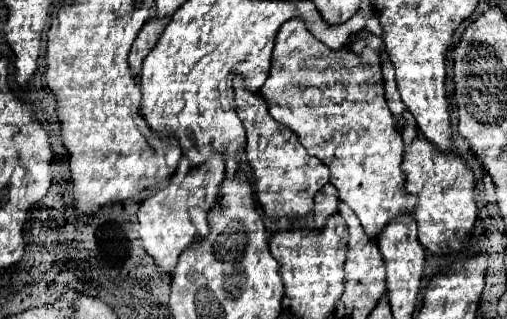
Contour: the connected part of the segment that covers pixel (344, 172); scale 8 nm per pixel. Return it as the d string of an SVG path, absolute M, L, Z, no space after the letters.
M303 18L287 20L277 34L271 72L267 82L261 86L261 94L269 102L271 116L283 126L291 128L305 150L317 156L331 172L331 184L339 192L339 200L345 200L361 220L367 236L375 240L383 226L393 220L399 212L413 212L417 204L415 194L407 194L405 178L401 170L403 136L395 128L395 116L391 114L385 100L385 80L381 72L383 38L363 28L339 50L331 50L319 42L303 24Z

